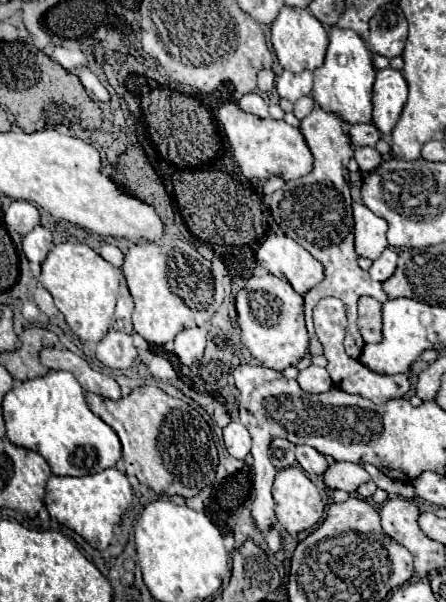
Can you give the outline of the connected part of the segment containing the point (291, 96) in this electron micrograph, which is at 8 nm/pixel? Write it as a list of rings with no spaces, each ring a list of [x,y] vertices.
[[[283,71],[275,79],[275,87],[277,87],[277,91],[279,91],[279,95],[283,99],[289,99],[291,103],[295,103],[297,99],[311,95],[311,89],[313,89],[313,73],[311,71],[301,71],[301,73]]]

